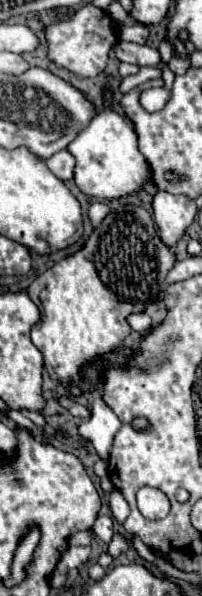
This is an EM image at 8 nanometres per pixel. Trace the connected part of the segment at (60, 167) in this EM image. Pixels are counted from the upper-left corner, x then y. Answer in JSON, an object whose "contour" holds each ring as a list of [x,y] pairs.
{"contour":[[[65,149],[55,153],[53,157],[47,159],[47,167],[59,177],[59,179],[73,179],[73,171],[75,171],[75,157]]]}

